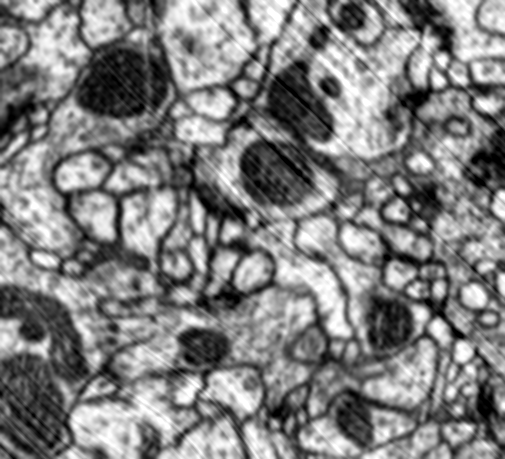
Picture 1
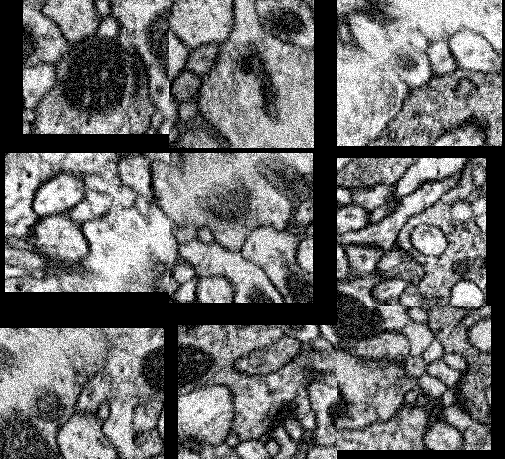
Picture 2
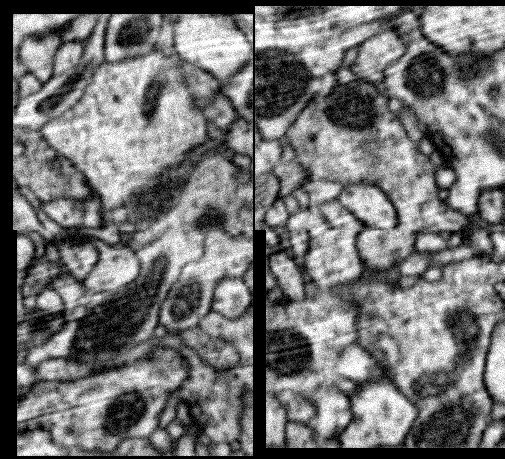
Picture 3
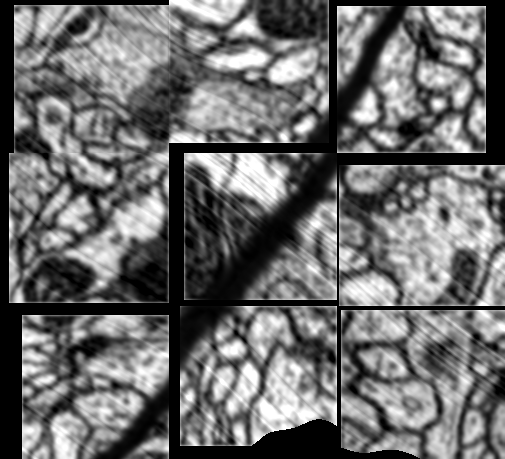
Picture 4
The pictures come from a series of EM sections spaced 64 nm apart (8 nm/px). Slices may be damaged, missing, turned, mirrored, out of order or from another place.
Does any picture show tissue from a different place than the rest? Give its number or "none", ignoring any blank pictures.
none

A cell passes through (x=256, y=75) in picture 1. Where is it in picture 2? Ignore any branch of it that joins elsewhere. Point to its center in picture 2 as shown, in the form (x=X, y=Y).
(x=199, y=62)

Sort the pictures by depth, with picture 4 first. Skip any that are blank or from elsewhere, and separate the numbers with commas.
4, 3, 2, 1

